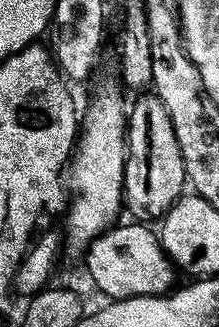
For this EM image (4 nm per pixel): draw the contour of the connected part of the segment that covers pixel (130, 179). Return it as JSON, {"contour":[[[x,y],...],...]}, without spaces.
{"contour":[[[154,92],[139,95],[127,121],[127,159],[123,197],[128,210],[146,216],[163,217],[185,191],[187,177],[183,152],[163,100]]]}

